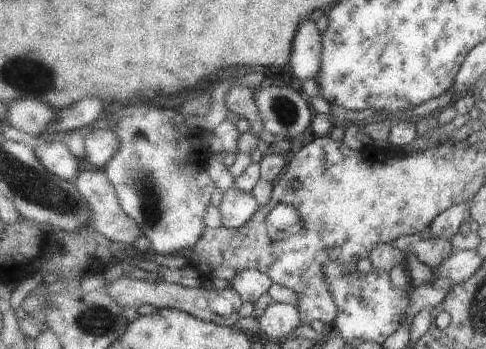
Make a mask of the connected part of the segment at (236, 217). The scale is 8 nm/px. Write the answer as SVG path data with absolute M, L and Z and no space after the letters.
M236 186L223 191L223 197L219 205L222 226L238 228L246 224L254 216L259 204L251 192L242 192Z

